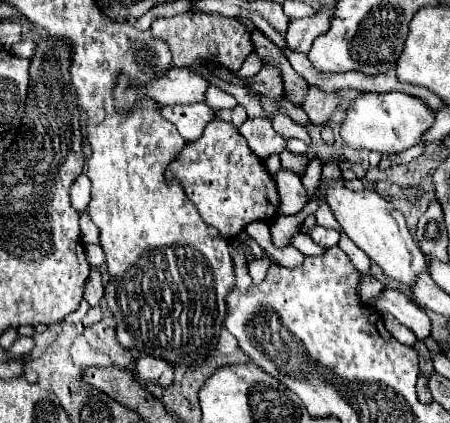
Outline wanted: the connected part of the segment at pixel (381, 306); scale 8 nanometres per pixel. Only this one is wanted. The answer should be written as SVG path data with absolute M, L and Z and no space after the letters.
M385 289L381 297L373 303L373 307L379 313L391 313L395 319L399 319L399 323L409 327L421 341L431 335L429 315L397 289Z

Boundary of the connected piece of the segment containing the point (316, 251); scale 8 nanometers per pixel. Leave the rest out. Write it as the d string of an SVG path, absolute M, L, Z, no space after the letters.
M305 233L293 235L293 237L289 239L289 243L291 243L295 249L299 249L301 253L305 253L305 255L323 255L323 253L325 253L325 249L319 247L319 245L315 245Z

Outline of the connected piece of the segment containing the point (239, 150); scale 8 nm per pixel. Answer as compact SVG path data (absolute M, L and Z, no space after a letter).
M221 119L211 121L197 141L185 145L179 157L167 167L167 177L171 175L181 181L203 221L219 229L225 239L237 237L253 221L271 219L279 209L277 187L263 161L251 153L245 137Z

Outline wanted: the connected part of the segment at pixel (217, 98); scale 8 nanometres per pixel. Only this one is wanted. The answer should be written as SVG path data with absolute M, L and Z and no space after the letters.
M213 87L207 91L205 103L211 105L211 107L215 107L215 109L233 109L237 105L237 101L235 101L233 95L229 95L229 93L221 91L221 89L213 89Z

